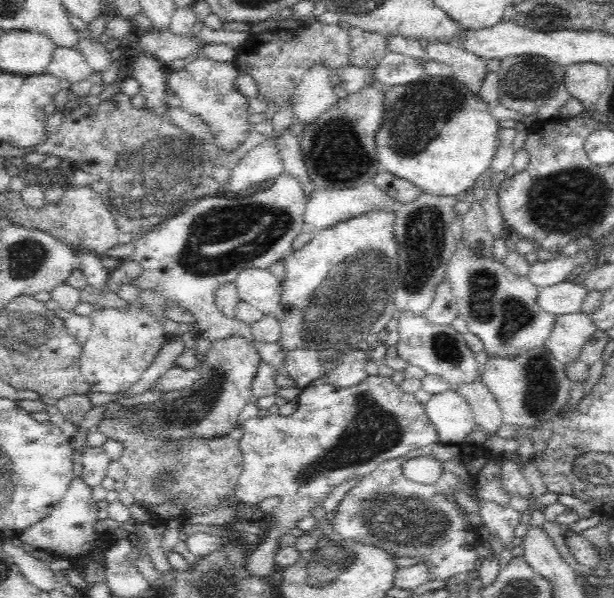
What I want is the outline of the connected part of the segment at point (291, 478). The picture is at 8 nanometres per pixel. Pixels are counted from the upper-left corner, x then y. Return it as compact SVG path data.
M368 374L358 385L346 389L317 380L300 392L297 409L293 414L248 419L243 425L243 438L240 439L243 472L238 480L237 498L243 505L259 505L270 497L281 498L281 504L267 515L267 520L263 523L261 540L251 552L248 571L269 582L276 581L278 569L274 558L279 548L279 539L297 527L302 518L313 516L313 510L323 506L325 497L333 486L349 481L352 477L360 481L388 459L401 458L411 453L411 450L421 450L437 443L440 443L437 430L429 421L423 403L415 399L413 394L404 393L400 385L382 374Z

